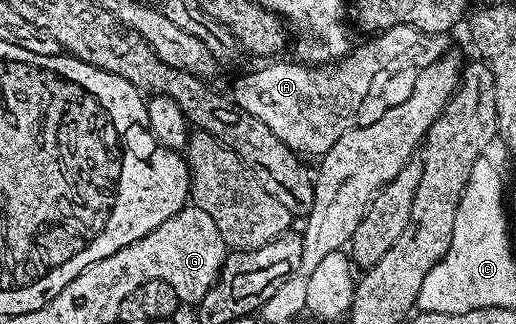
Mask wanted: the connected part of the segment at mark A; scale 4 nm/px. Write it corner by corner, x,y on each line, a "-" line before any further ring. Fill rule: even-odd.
393,25
368,39
371,39
368,43
360,47
358,44
354,50
332,64
268,62
271,63
268,67
252,75
241,76
229,90
229,97
241,105
245,113
253,113
257,121
265,121
265,125
277,133
277,137
290,151
303,157
321,157
333,149
333,145
337,145
337,137
351,130
356,122
355,114
362,109
367,94
374,89
375,82
382,75
399,71
402,67
427,67
445,55
444,36
426,35
421,29
413,29
413,25

